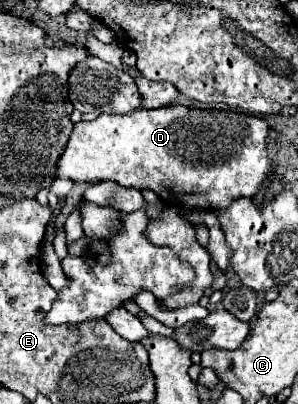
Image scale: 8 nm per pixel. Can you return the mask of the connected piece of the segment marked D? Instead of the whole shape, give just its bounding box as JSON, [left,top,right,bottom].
[56,105,270,209]

